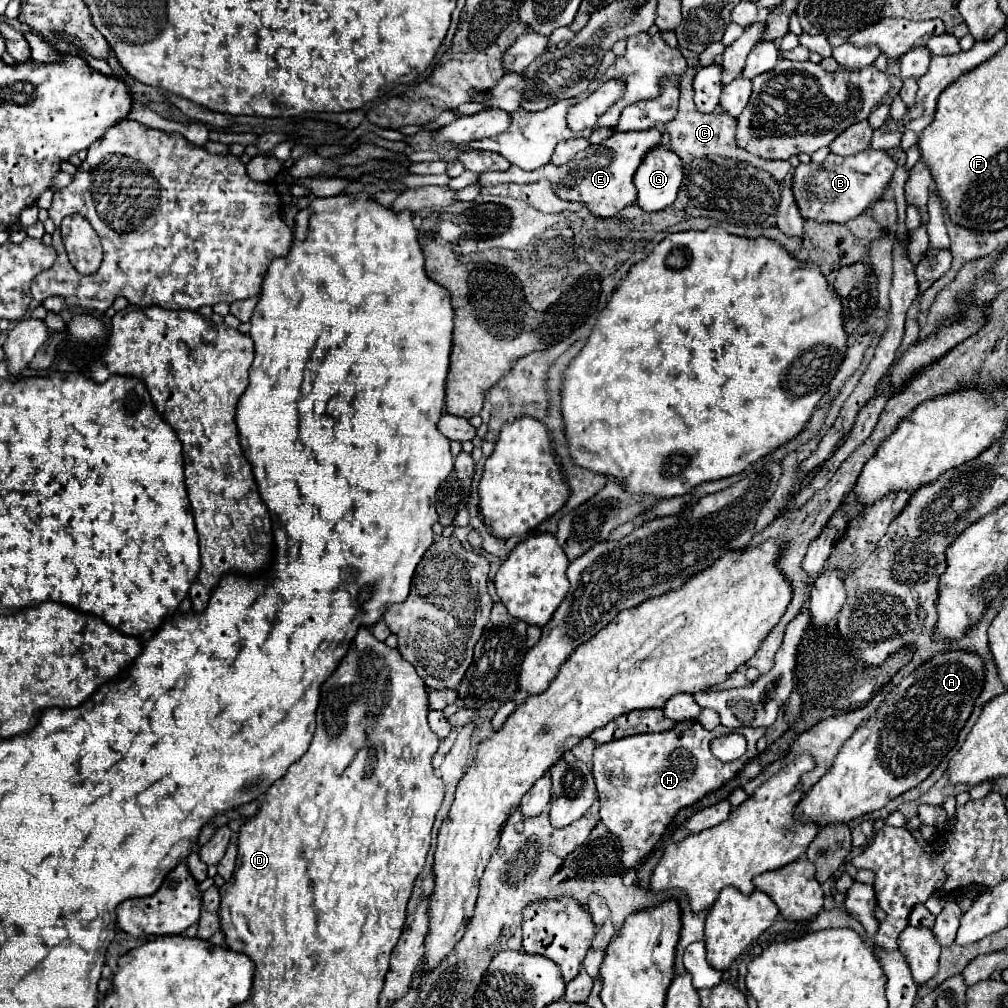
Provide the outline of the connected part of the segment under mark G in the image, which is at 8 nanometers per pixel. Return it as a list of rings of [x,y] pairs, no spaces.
[[[659,145],[647,153],[635,173],[633,183],[639,191],[637,205],[649,213],[661,211],[677,199],[677,193],[681,189],[681,159],[673,151]]]

